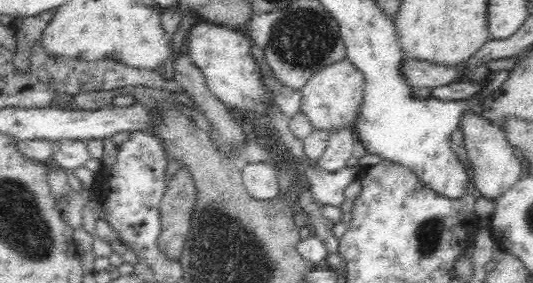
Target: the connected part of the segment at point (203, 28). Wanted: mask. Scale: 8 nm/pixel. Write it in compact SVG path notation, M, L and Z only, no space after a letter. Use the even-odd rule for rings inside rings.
M204 20L191 26L189 41L185 42L184 50L190 56L192 64L203 74L209 91L223 105L269 120L266 107L271 102L271 94L263 86L261 70L251 55L251 47L252 41L245 34Z

